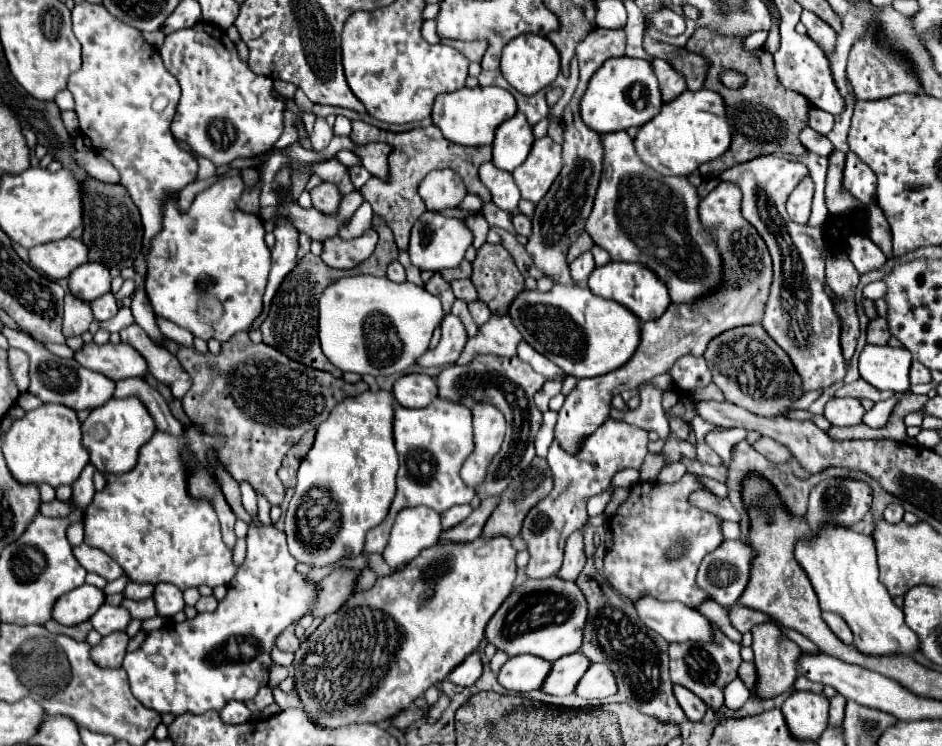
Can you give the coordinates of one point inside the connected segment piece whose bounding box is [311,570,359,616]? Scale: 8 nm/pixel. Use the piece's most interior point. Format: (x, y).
(337, 587)

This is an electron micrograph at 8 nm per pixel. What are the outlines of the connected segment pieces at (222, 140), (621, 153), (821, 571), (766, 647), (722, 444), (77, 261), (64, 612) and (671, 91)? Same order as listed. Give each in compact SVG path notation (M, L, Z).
M199 22L191 28L175 30L165 36L159 54L163 58L165 68L177 78L181 86L181 102L177 106L177 114L171 124L171 132L175 138L187 140L193 152L209 158L215 166L223 166L241 156L257 156L273 148L283 130L285 104L273 98L271 78L253 74L249 66L239 60L235 44L227 38L227 34L221 28L207 22Z
M627 132L603 134L601 146L605 152L603 174L591 216L585 224L585 232L593 238L597 246L605 248L611 254L611 260L639 262L651 268L667 284L673 302L695 302L695 298L703 296L721 282L719 252L715 250L713 238L703 230L697 216L697 190L687 182L687 178L667 178L643 166L635 154L633 138L629 138Z
M825 526L825 532L813 536L809 544L797 544L795 558L813 582L821 610L835 612L847 622L855 636L853 646L859 652L867 656L911 656L919 652L919 638L905 626L903 610L893 604L887 588L879 582L875 542L871 536L857 534L849 528Z
M773 620L753 626L751 634L753 634L755 666L757 666L757 674L759 674L759 682L755 688L757 694L761 698L773 698L777 694L783 694L787 688L793 686L793 682L797 678L797 662L799 662L803 650L787 634L783 634L781 626Z
M727 429L721 432L709 432L706 437L706 443L722 458L725 466L728 466L731 459L731 448L734 444L746 438L748 431L746 429Z
M63 238L33 246L29 260L53 280L67 278L77 266L87 262L87 246L75 238Z
M83 584L55 600L51 618L63 626L77 626L95 614L95 610L105 602L105 596L99 588Z
M655 58L651 62L653 66L653 72L659 80L659 88L661 88L661 98L663 98L663 104L671 102L673 98L677 98L679 94L685 92L685 80L681 78L679 72L675 72L665 60L661 58Z

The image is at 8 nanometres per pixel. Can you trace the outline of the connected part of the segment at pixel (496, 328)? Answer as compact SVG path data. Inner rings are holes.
M491 314L491 318L479 328L479 334L469 338L463 356L459 358L459 366L469 364L479 354L495 354L495 356L515 356L515 348L521 340L517 326L513 324L509 314Z

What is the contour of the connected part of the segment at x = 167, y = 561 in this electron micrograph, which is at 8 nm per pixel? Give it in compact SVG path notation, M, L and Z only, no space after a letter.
M199 426L185 428L185 438L173 438L167 434L157 432L141 450L139 460L133 470L127 474L105 474L107 486L95 494L93 502L85 510L87 518L83 518L85 524L85 542L87 546L101 548L105 554L109 554L119 566L125 570L125 574L133 582L147 582L147 580L159 580L159 582L171 582L179 590L197 588L201 584L207 586L219 586L231 582L231 578L237 574L237 564L233 562L233 550L227 548L221 536L221 524L217 520L215 510L205 500L193 500L187 494L187 470L183 468L181 452L185 446L197 456L197 460L207 466L213 472L213 466L207 460L207 450L215 452L215 448L221 442L203 434Z

